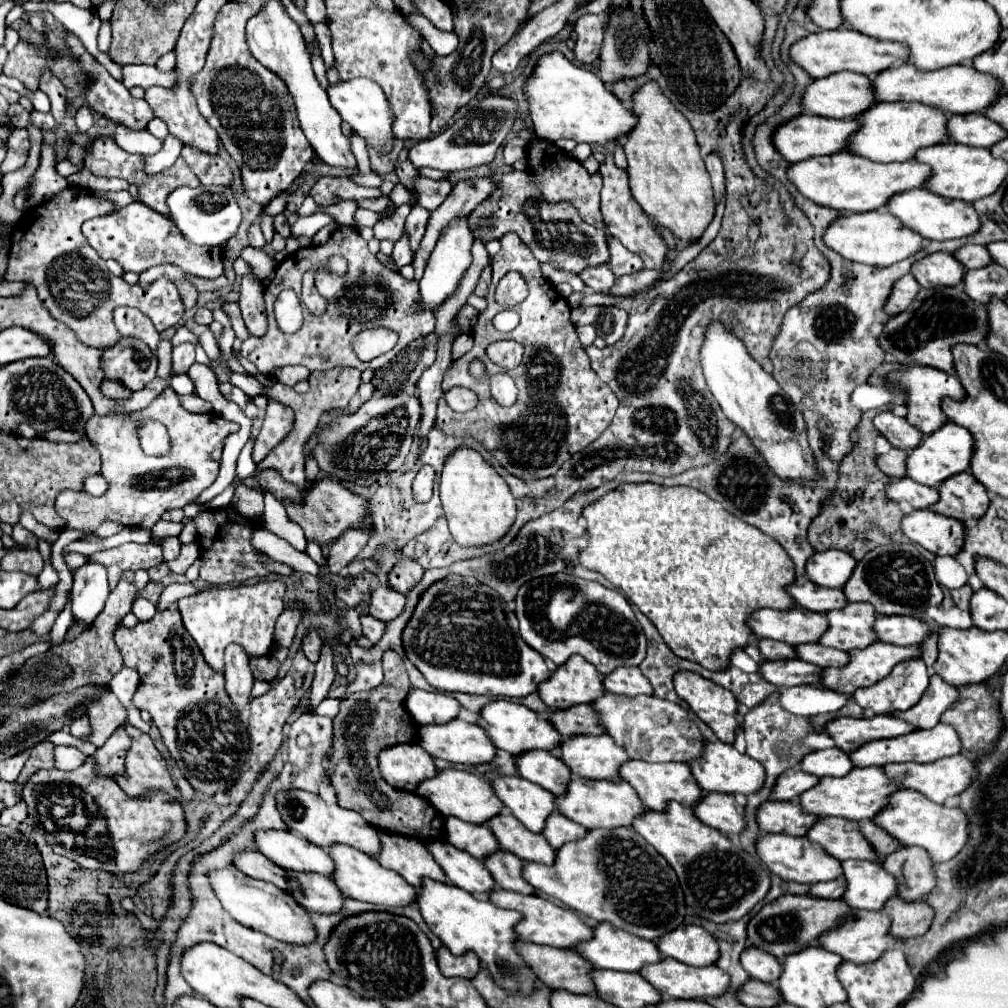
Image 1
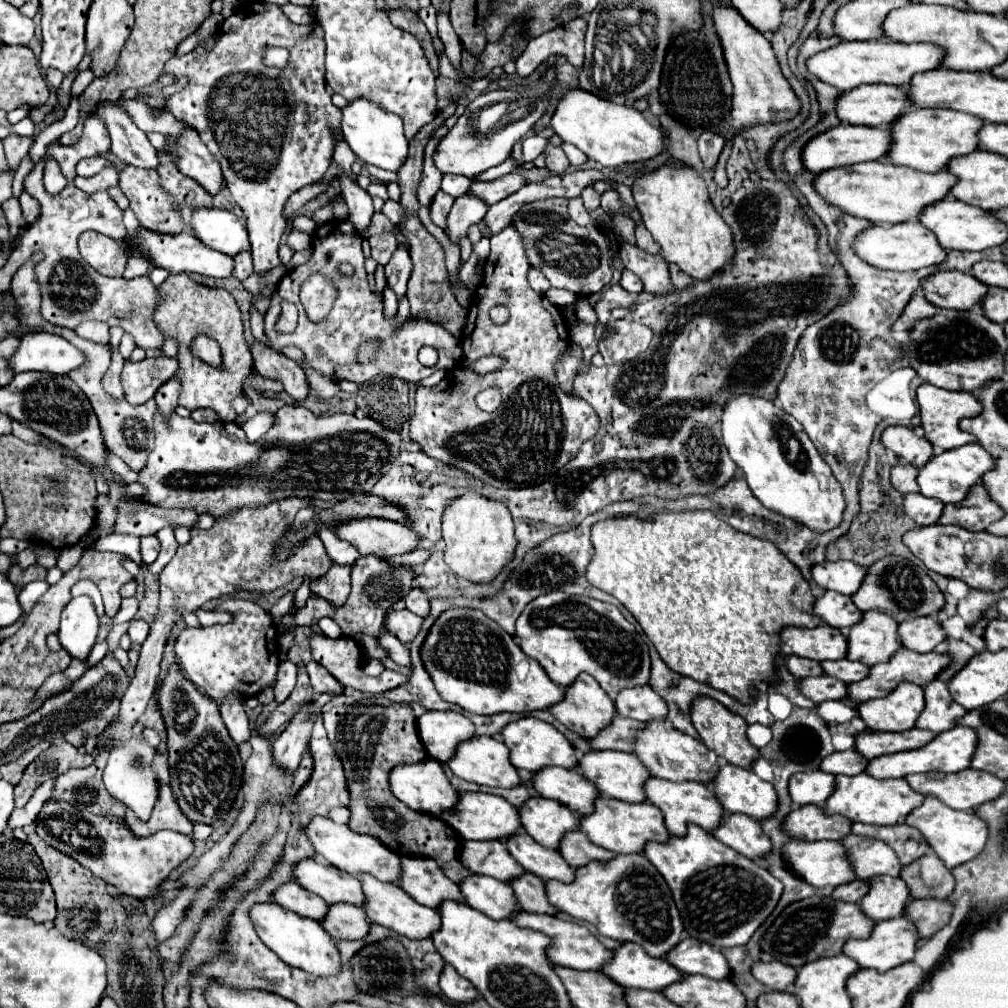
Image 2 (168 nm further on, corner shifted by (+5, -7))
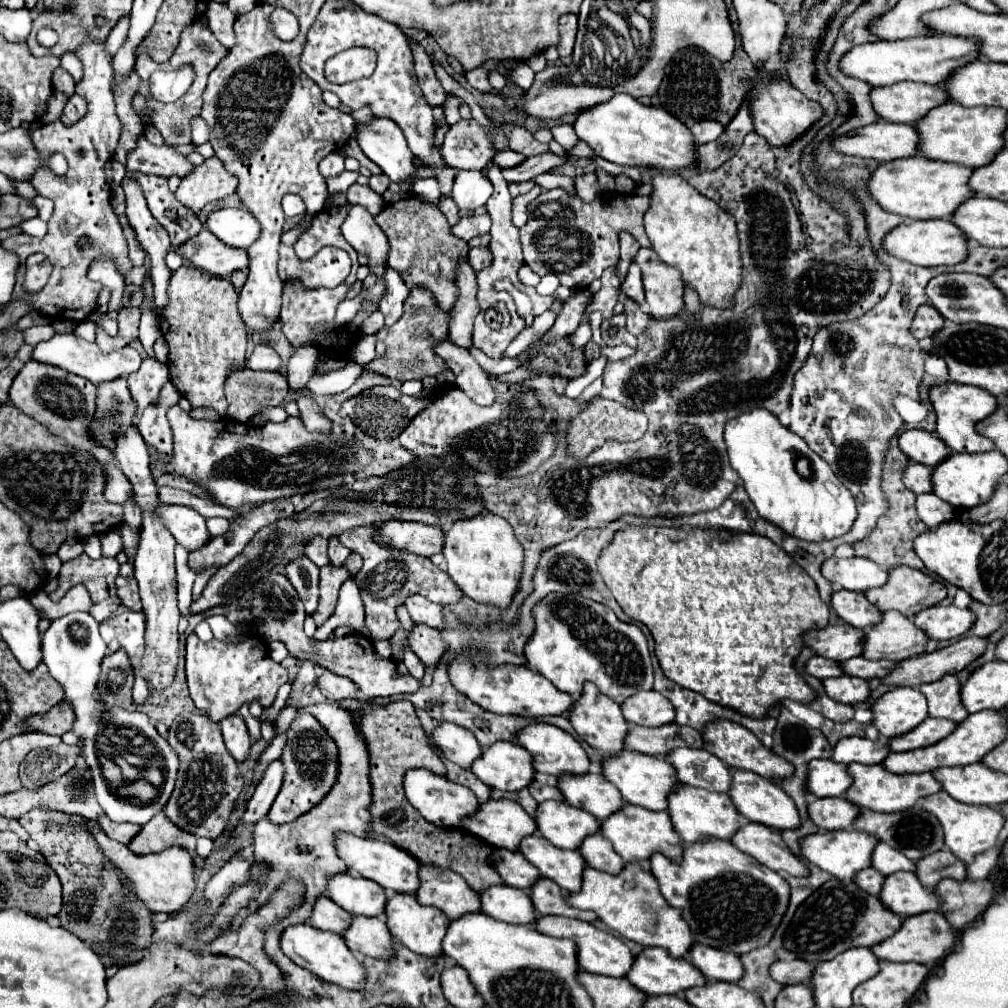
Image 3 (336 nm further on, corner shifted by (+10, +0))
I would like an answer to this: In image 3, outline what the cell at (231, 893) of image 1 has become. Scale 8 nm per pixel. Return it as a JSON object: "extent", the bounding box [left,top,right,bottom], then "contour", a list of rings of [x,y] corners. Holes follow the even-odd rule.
{"extent":[282,925,366,991],"contour":[[[296,925],[284,931],[282,935],[282,951],[300,967],[308,969],[310,973],[318,975],[324,981],[330,981],[342,989],[348,991],[362,991],[364,983],[366,983],[366,969],[362,965],[362,961],[350,953],[348,945],[344,943],[342,937],[334,935],[334,933],[326,933],[320,929],[314,929],[310,925]]]}

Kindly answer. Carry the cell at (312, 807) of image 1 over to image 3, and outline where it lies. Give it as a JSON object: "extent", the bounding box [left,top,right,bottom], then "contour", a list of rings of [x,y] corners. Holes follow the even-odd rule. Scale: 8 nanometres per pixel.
{"extent":[336,833,420,895],"contour":[[[340,833],[338,841],[336,841],[336,849],[338,849],[338,855],[350,865],[352,871],[362,875],[364,879],[376,881],[386,891],[414,895],[420,887],[420,877],[418,877],[420,863],[418,863],[418,859],[410,857],[410,853],[398,849],[392,843],[384,843],[384,841],[376,841],[376,839],[360,839],[360,837],[354,837],[352,833]]]}

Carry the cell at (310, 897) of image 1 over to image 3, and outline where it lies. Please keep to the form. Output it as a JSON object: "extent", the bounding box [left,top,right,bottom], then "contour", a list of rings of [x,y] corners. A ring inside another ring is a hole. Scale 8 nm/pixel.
{"extent":[346,917,394,957],"contour":[[[354,917],[346,931],[346,945],[352,953],[362,957],[394,957],[394,937],[382,917]]]}

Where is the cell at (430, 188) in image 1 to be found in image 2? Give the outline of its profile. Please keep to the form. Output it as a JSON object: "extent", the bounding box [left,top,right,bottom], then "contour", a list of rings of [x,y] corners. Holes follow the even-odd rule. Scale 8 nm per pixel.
{"extent":[429,190,455,228],"contour":[[[439,190],[439,192],[435,194],[435,200],[431,202],[431,208],[429,208],[429,214],[431,214],[433,224],[445,228],[445,218],[447,218],[447,212],[451,210],[453,200],[455,200],[455,198],[449,196],[449,194],[445,194],[443,190]]]}

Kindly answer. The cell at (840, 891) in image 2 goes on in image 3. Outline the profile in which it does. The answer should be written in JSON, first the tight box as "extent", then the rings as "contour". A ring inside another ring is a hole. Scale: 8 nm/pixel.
{"extent":[856,867,886,895],"contour":[[[868,867],[868,869],[862,869],[862,871],[856,875],[856,885],[858,885],[860,889],[864,889],[866,893],[870,893],[870,895],[878,895],[878,893],[882,891],[882,881],[884,881],[884,879],[886,879],[884,875],[880,875],[876,869]]]}

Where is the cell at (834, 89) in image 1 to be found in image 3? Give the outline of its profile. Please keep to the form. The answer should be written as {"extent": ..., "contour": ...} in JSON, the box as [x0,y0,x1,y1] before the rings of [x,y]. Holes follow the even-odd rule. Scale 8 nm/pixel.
{"extent":[870,83,950,123],"contour":[[[896,83],[888,87],[876,87],[870,93],[878,115],[892,123],[918,123],[930,109],[950,101],[948,93],[940,85],[924,83]]]}

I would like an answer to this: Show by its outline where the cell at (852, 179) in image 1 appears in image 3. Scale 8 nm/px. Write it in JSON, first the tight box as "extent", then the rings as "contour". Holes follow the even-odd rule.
{"extent":[868,157,974,219],"contour":[[[908,157],[882,163],[868,181],[872,197],[882,205],[882,209],[908,217],[908,219],[952,219],[960,203],[974,197],[968,187],[972,169],[958,163],[942,163],[926,157]]]}

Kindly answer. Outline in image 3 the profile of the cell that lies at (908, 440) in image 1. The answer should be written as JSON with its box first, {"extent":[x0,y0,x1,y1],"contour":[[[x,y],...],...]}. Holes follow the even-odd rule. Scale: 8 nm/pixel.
{"extent":[898,429,950,467],"contour":[[[920,429],[904,431],[898,443],[900,443],[900,449],[910,459],[922,465],[930,465],[930,467],[938,465],[938,461],[944,461],[950,455],[948,445],[940,437],[934,437],[932,433],[920,431]]]}

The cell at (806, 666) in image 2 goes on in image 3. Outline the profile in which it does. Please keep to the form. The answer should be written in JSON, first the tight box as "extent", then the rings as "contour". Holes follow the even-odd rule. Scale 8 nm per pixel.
{"extent":[808,655,844,679],"contour":[[[814,655],[810,661],[808,661],[808,673],[814,675],[814,677],[820,677],[820,679],[828,679],[828,677],[842,677],[844,671],[840,667],[838,661],[830,661],[830,659],[824,659],[820,655]]]}

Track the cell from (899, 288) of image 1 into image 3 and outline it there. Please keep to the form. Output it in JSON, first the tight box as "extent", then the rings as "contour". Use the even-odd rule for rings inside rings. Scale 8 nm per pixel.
{"extent":[912,305,944,339],"contour":[[[922,305],[914,317],[912,333],[918,339],[932,337],[934,333],[938,333],[938,329],[942,329],[942,325],[944,325],[944,317],[932,305]]]}

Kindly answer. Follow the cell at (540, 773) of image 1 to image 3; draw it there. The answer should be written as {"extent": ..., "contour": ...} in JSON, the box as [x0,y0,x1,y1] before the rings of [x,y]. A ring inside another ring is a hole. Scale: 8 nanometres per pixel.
{"extent":[558,775,624,821],"contour":[[[562,775],[558,789],[564,793],[566,803],[586,809],[600,821],[624,805],[622,793],[602,775]]]}

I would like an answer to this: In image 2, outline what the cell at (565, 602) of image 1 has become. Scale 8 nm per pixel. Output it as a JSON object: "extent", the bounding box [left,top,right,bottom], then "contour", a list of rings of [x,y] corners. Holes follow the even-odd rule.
{"extent":[515,592,651,698],"contour":[[[547,592],[543,596],[537,596],[535,600],[531,600],[531,604],[523,608],[515,628],[521,650],[527,656],[535,658],[543,666],[547,676],[561,686],[569,686],[579,672],[587,672],[599,682],[599,686],[611,698],[615,698],[619,690],[631,686],[643,686],[649,680],[649,670],[651,670],[649,648],[639,636],[637,628],[631,622],[627,622],[625,616],[619,612],[619,608],[613,604],[599,602],[587,596],[569,596],[565,592]]]}

